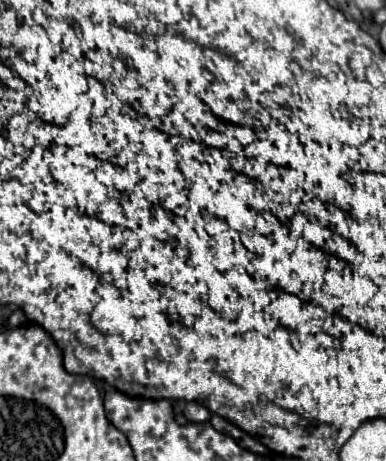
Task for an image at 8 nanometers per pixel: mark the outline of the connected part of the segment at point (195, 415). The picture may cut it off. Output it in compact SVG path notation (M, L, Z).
M189 402L185 408L185 418L191 422L207 422L209 416L211 416L211 412L199 402Z

